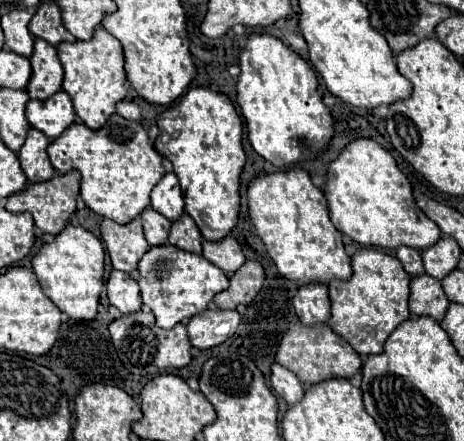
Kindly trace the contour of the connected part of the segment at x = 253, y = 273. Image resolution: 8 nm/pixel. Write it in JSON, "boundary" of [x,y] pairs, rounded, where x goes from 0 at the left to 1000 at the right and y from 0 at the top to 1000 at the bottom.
{"boundary":[[[532,587],[519,601],[519,615],[506,615],[498,624],[494,655],[468,664],[459,683],[472,701],[506,701],[519,687],[537,692],[545,673],[558,664],[567,633],[571,633],[571,619],[563,596],[550,587]]]}

